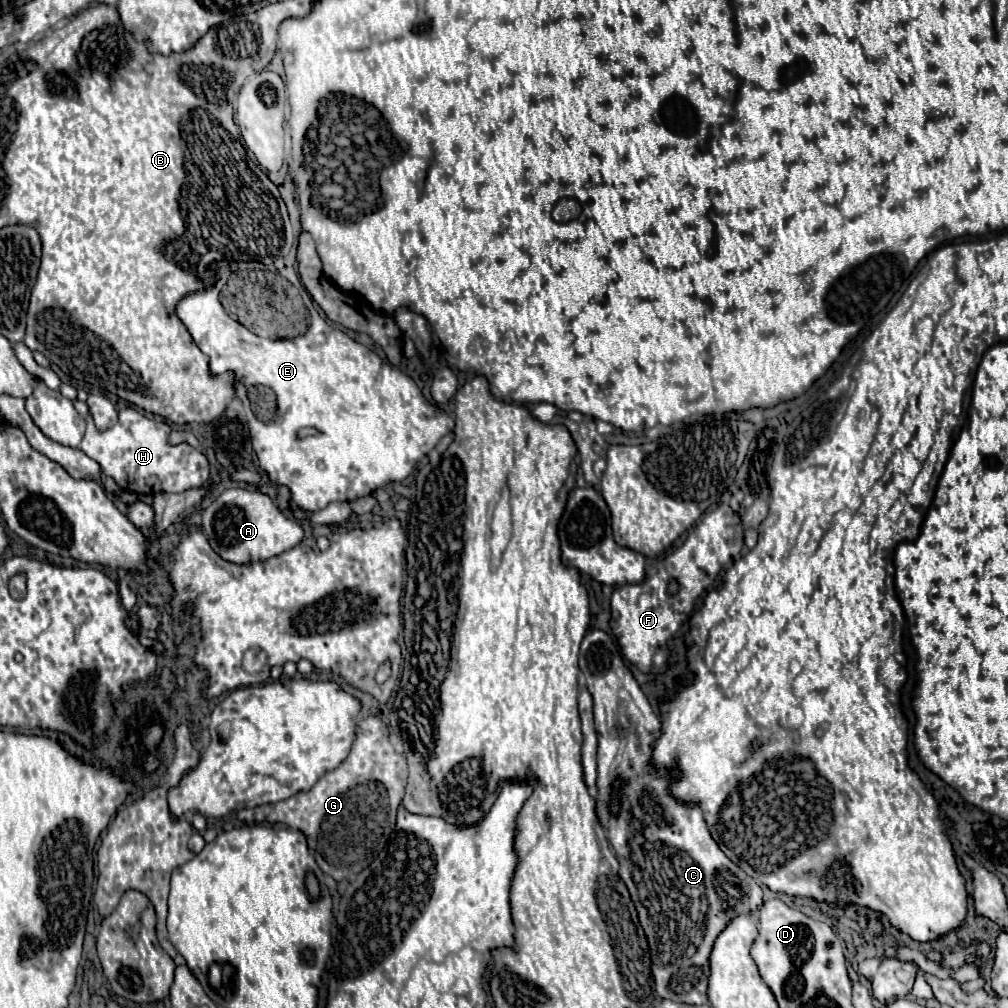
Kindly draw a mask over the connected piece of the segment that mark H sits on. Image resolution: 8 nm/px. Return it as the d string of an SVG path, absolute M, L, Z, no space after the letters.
M74 400L74 408L86 420L86 434L80 442L80 450L92 460L96 460L104 468L104 474L114 478L122 490L134 494L184 492L192 486L202 486L210 478L208 458L186 442L176 446L170 444L168 436L172 428L166 422L156 422L152 418L146 418L138 410L126 406L118 410L118 422L110 430L98 432L94 428L86 402Z

